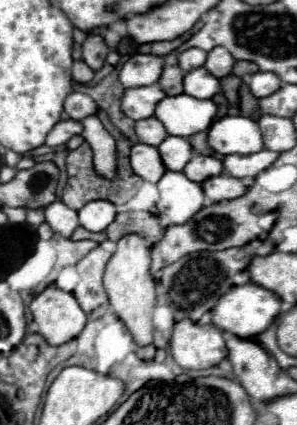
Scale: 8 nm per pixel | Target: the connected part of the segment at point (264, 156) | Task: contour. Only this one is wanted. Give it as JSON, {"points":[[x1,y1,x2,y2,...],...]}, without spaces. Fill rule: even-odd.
{"points":[[262,149,252,155,226,155,222,165,226,175,242,179,242,177,256,177,260,171,268,169,276,159,278,159,278,153]]}

